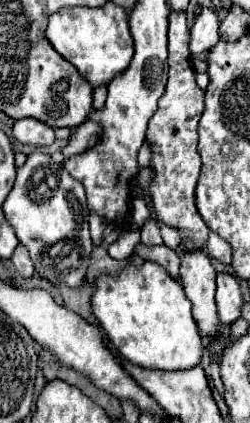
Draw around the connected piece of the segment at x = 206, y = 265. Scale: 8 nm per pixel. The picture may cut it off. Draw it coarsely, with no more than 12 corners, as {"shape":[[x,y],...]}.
{"shape":[[206,249],[182,253],[180,279],[200,335],[220,335],[216,269]]}

